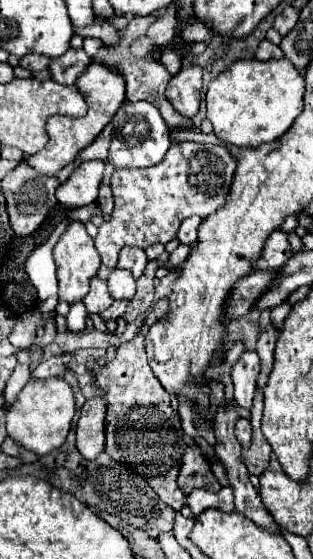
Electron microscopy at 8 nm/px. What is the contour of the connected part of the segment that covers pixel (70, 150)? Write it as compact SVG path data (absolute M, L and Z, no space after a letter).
M91 60L87 70L79 76L79 82L75 82L79 92L83 94L89 110L87 116L83 118L67 118L67 116L51 116L47 120L47 134L49 134L49 144L33 156L25 156L23 160L31 164L39 174L57 174L63 166L73 162L77 158L77 152L91 144L99 136L99 132L111 122L111 116L117 112L121 102L125 100L125 86L123 86L123 74L115 74L115 70L107 68L99 60Z

